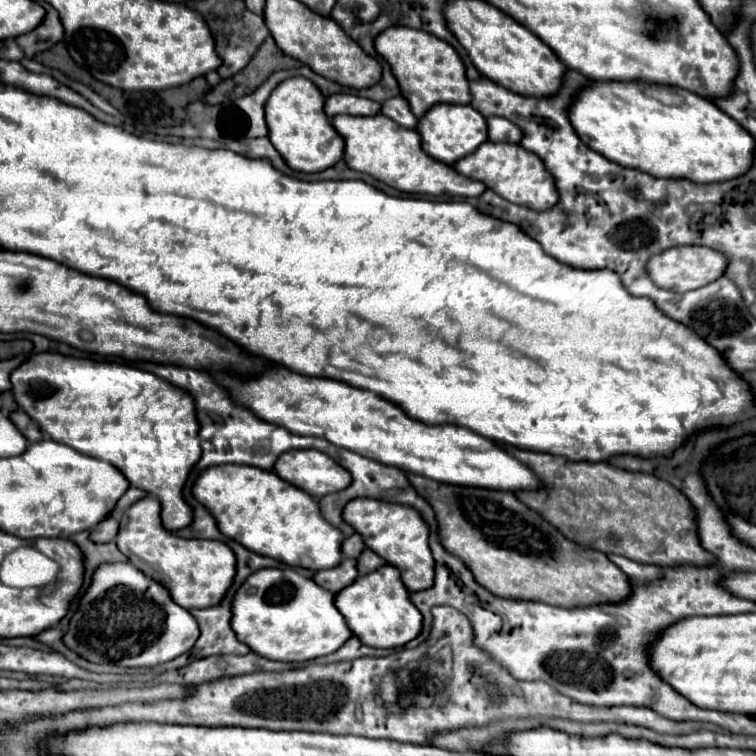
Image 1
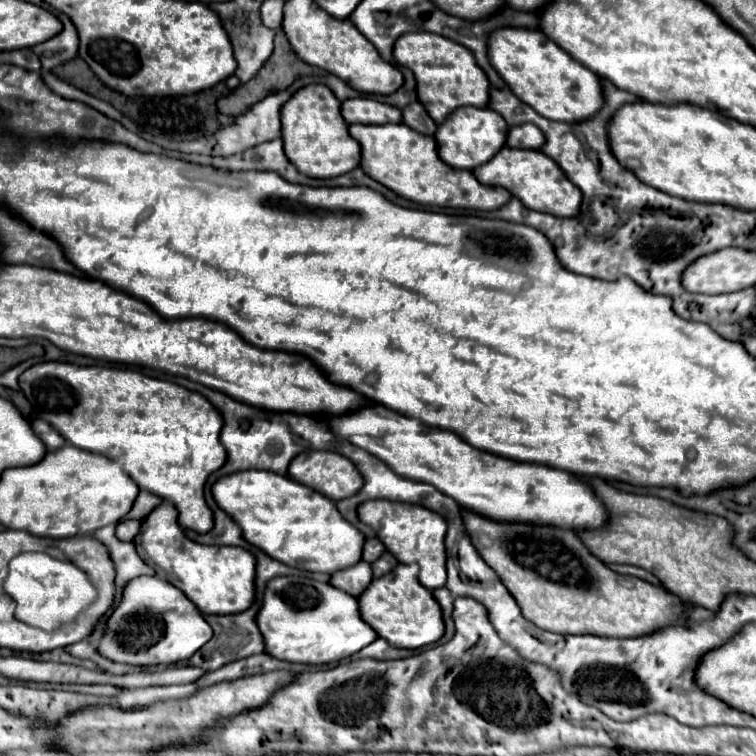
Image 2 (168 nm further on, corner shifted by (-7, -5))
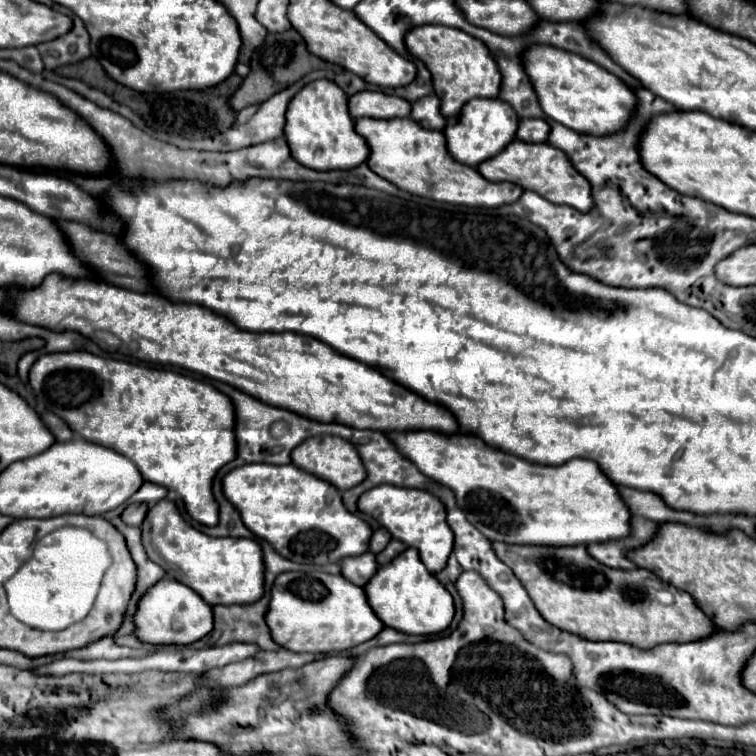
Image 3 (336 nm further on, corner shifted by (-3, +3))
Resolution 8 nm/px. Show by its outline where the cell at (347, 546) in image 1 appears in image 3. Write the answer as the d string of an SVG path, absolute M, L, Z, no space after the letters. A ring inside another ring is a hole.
M379 528L379 530L375 530L373 536L371 536L369 550L371 550L373 554L377 554L377 552L381 552L381 548L385 548L385 544L387 544L389 540L391 540L391 534L389 534L385 528Z

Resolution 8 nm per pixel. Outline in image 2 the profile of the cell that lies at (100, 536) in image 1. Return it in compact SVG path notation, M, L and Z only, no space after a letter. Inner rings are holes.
M123 520L117 524L117 538L123 542L131 542L141 530L141 522L139 520Z

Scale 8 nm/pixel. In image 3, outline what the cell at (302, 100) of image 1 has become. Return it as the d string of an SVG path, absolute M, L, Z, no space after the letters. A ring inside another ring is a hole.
M315 80L303 86L289 102L285 120L285 138L291 156L303 166L313 170L345 170L363 164L369 156L365 138L353 130L345 92L331 80Z

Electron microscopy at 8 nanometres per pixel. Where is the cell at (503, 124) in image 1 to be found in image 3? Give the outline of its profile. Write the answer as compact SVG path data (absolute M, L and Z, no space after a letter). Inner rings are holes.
M543 118L521 120L517 128L517 140L523 140L523 142L545 142L547 134L549 134L549 124Z

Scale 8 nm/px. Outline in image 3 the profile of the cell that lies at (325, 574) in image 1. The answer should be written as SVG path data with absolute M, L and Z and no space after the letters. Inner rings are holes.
M371 552L341 560L341 576L345 576L357 586L365 586L369 578L375 574L375 570L377 570L377 562L375 562L375 554Z

